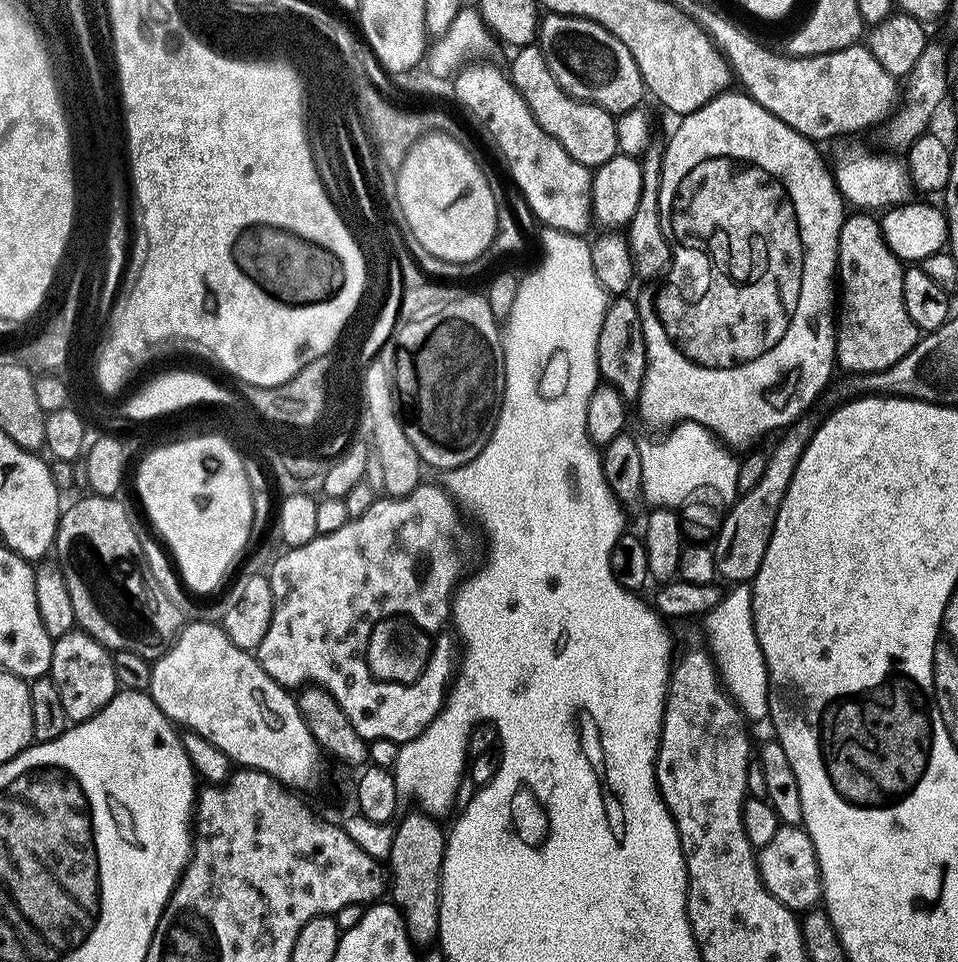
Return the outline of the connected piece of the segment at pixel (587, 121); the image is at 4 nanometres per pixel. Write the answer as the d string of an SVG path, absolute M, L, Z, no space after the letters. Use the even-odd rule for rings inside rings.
M535 43L525 48L515 49L512 65L507 65L506 72L512 85L520 91L530 114L580 164L586 165L589 170L595 170L601 164L610 162L610 158L618 155L616 145L617 117L599 108L597 104L588 104L584 100L575 100L567 92L562 91L554 74L550 74L550 66L546 66L546 58L541 54Z

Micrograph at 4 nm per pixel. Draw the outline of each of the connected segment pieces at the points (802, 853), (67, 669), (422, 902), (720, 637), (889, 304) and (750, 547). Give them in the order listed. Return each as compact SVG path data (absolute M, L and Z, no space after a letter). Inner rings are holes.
M781 824L779 830L766 842L766 846L759 849L758 863L760 865L760 877L787 908L791 908L797 914L803 914L815 909L822 900L822 889L820 887L820 867L816 861L816 851L812 845L812 840L803 827L795 824Z
M73 630L55 637L52 641L52 670L50 673L54 686L58 686L58 698L62 698L62 710L66 710L69 721L88 720L105 708L118 691L113 653L105 648L95 636L83 630Z
M423 810L415 811L399 817L386 864L390 869L391 903L400 911L413 945L421 946L431 940L433 943L440 935L440 871L444 861L446 832L440 829L439 819Z
M736 586L723 597L720 604L703 617L708 631L710 655L716 661L716 670L723 687L749 721L768 719L768 667L760 649L752 617L752 590Z
M864 210L845 215L842 230L838 234L838 323L836 324L836 364L848 372L881 372L898 362L922 335L916 323L906 314L906 298L902 298L902 278L905 265L884 241L879 219Z
M797 419L783 433L784 437L768 452L766 471L754 486L754 490L742 492L735 503L723 513L722 519L714 533L712 553L716 559L716 570L721 577L732 582L751 582L755 580L758 570L762 568L762 558L766 558L766 546L772 537L774 522L778 518L778 510L782 506L782 498L786 498L786 490L794 478L794 470L798 466L804 447L808 445L814 431L814 424L808 420Z

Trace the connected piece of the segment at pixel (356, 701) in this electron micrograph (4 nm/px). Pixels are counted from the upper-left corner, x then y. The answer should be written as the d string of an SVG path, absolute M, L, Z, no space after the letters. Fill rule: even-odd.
M424 482L408 496L377 498L372 501L370 510L366 510L360 516L349 518L341 529L334 530L333 533L317 535L302 546L284 550L284 553L273 562L272 572L270 571L268 576L274 594L274 610L270 618L270 630L266 630L266 638L262 638L262 642L254 649L254 655L259 660L262 670L266 670L266 674L270 674L270 678L274 678L274 682L285 686L309 684L325 688L340 703L342 710L346 710L346 718L350 718L354 730L358 730L358 734L363 740L369 742L392 740L395 744L402 745L423 734L426 726L430 726L430 722L440 713L441 708L438 707L438 702L434 702L434 696L422 696L422 694L428 692L428 688L449 688L454 679L454 669L458 664L458 648L457 645L456 648L452 645L453 633L451 631L444 632L444 627L449 627L452 614L451 599L462 580L462 575L460 576L460 547L464 544L464 524L460 521L459 511L461 512L461 509L456 501L443 487L437 486L435 488L434 485ZM382 624L388 624L392 628L390 630L392 644L400 652L414 652L418 640L420 638L426 640L424 662L420 666L420 672L412 680L382 678L382 676L374 674L374 670L370 666L370 642L372 642L376 628Z

